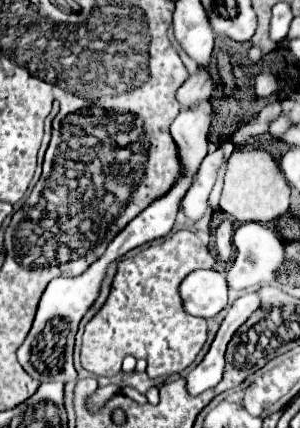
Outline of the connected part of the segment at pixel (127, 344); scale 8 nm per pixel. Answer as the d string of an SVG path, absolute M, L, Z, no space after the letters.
M178 231L164 239L158 245L150 245L142 249L134 257L126 257L118 263L118 273L114 277L112 293L106 301L106 305L94 315L94 319L86 325L84 337L82 337L82 367L94 375L102 377L114 377L120 367L122 359L126 355L132 355L136 359L146 359L148 361L148 373L150 375L172 375L180 373L196 359L200 349L206 343L208 329L206 329L206 319L202 317L192 317L184 311L182 297L178 293L178 285L184 281L184 277L196 269L212 269L216 259L210 255L208 247L192 233L192 231Z

